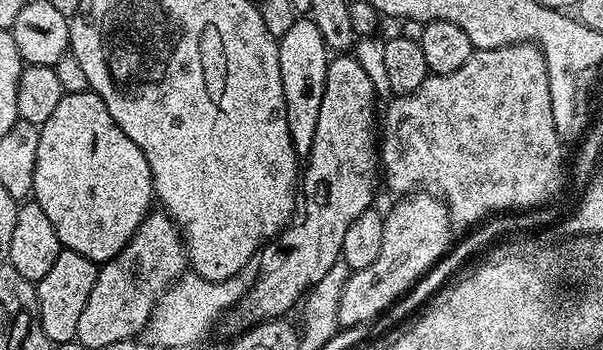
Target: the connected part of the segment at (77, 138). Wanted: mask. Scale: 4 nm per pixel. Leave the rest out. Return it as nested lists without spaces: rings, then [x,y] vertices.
[[[91,90],[64,93],[54,114],[50,114],[39,129],[38,162],[34,162],[32,187],[34,202],[46,210],[46,218],[50,218],[61,245],[67,251],[82,254],[98,266],[103,266],[125,248],[153,207],[154,189],[146,154],[142,154],[142,150],[126,138],[118,122],[110,118],[106,102],[102,102],[102,98]]]

